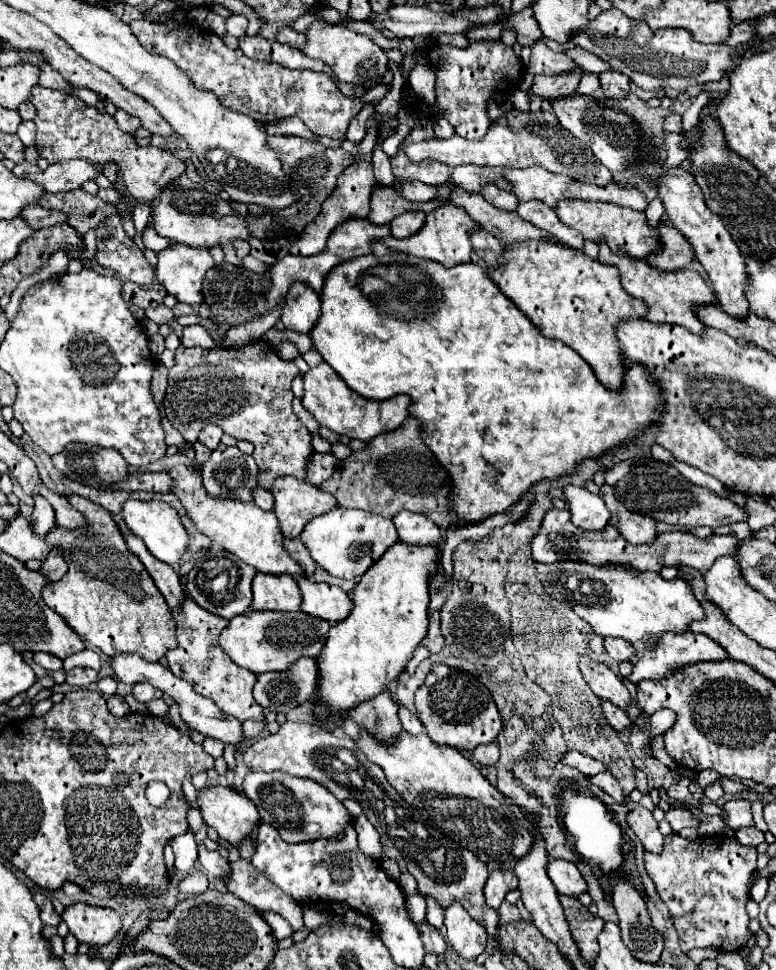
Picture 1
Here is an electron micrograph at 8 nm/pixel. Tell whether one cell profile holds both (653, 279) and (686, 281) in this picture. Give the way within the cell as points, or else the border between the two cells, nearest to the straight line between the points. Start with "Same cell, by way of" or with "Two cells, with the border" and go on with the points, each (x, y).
Same cell, by way of (683, 285)

